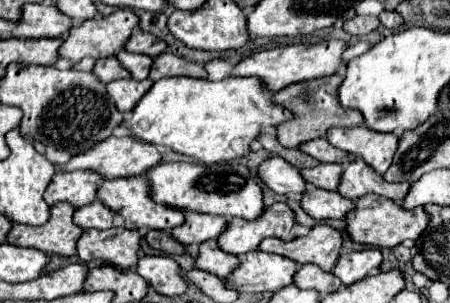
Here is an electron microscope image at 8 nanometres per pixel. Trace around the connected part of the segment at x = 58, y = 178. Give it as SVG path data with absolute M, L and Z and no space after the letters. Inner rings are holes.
M58 171L52 177L52 181L44 193L44 201L50 207L60 201L60 203L70 203L72 207L80 209L96 199L96 189L98 189L100 181L102 181L102 177L98 173L88 173L88 171L62 173L62 171Z

